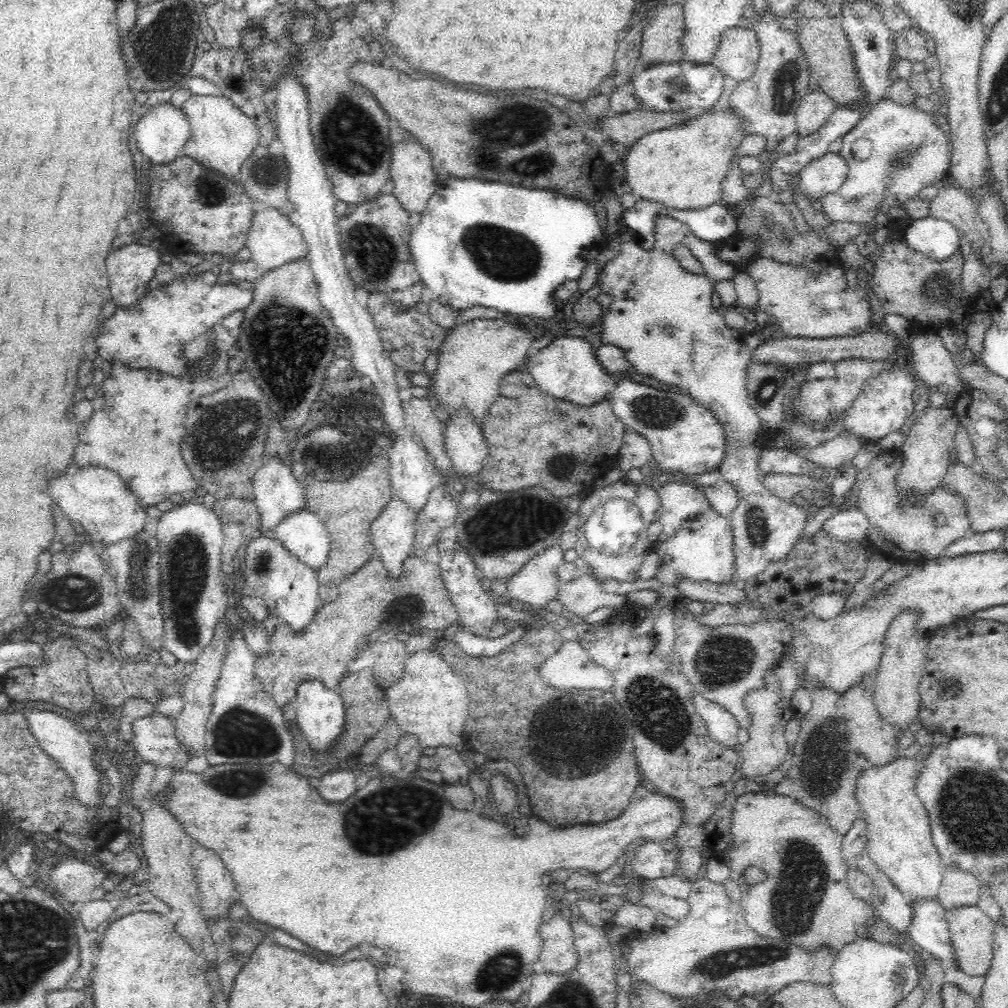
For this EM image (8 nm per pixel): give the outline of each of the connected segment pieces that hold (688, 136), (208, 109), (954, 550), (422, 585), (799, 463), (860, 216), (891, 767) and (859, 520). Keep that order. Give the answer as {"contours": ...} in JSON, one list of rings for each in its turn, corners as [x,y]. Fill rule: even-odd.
{"contours":[[[[728,108],[715,113],[697,113],[690,121],[678,127],[645,134],[627,149],[623,162],[626,169],[624,185],[637,201],[651,200],[676,210],[698,210],[722,202],[720,182],[728,172],[737,146],[745,137],[743,129],[742,121]]],[[[192,94],[182,103],[181,108],[190,123],[190,136],[183,146],[182,154],[188,155],[203,167],[214,169],[224,177],[235,180],[244,161],[259,144],[261,132],[254,120],[247,113],[242,113],[234,101],[222,94]]],[[[990,530],[984,533],[971,533],[949,544],[945,556],[959,557],[967,554],[999,550],[1000,542],[1007,537],[1007,530]]],[[[428,550],[428,554],[420,554],[420,557],[411,553],[402,564],[400,578],[387,576],[387,570],[377,559],[377,553],[374,557],[340,583],[337,599],[322,602],[321,607],[316,611],[314,620],[304,630],[292,632],[291,628],[278,618],[278,624],[272,636],[268,638],[270,654],[255,658],[254,673],[264,689],[264,694],[270,695],[280,708],[295,698],[300,682],[308,678],[316,678],[327,688],[334,689],[343,678],[348,663],[357,658],[357,649],[360,648],[360,644],[367,646],[369,635],[375,630],[380,630],[382,634],[385,634],[388,630],[397,628],[410,630],[412,626],[414,629],[428,630],[433,635],[438,632],[446,635],[458,626],[459,614],[448,595],[439,565],[436,564],[436,550]],[[361,637],[365,638],[363,643],[358,642]]],[[[772,447],[761,452],[758,460],[759,477],[764,478],[776,474],[792,474],[811,476],[821,468],[789,451],[786,447]]],[[[885,96],[878,100],[856,126],[843,136],[842,148],[840,148],[838,155],[848,165],[846,178],[838,190],[821,196],[817,207],[824,212],[826,217],[830,217],[832,222],[856,222],[860,228],[860,224],[870,225],[874,222],[880,202],[890,194],[896,197],[895,202],[901,204],[909,198],[919,196],[919,192],[924,186],[941,185],[947,180],[951,166],[951,143],[933,118],[918,109],[916,105],[902,106]],[[860,137],[870,140],[870,144],[872,144],[872,154],[865,160],[856,160],[854,152],[851,151],[852,144]]],[[[902,756],[894,762],[861,770],[855,795],[866,823],[866,849],[876,866],[909,900],[936,899],[943,881],[942,860],[931,837],[928,811],[917,795],[919,764]]],[[[856,504],[840,507],[836,516],[828,518],[820,532],[840,542],[860,541],[865,543],[869,526],[868,518]]]]}

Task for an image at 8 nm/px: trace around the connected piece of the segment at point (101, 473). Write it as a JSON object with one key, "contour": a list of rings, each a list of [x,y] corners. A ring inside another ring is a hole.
{"contour":[[[84,466],[74,476],[62,476],[50,480],[50,496],[71,521],[78,523],[98,547],[116,544],[124,538],[144,531],[147,512],[139,505],[126,483],[113,471],[102,466]]]}

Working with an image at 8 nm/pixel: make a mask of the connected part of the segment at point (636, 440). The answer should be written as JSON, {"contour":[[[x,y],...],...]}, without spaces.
{"contour":[[[636,431],[626,432],[616,466],[628,473],[634,468],[640,469],[644,465],[653,464],[652,460],[653,451],[649,440]]]}

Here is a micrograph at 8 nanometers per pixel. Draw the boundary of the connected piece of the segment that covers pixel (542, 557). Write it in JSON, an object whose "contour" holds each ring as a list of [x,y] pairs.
{"contour":[[[559,543],[545,548],[533,556],[514,576],[507,580],[507,599],[515,599],[527,608],[545,611],[545,607],[553,600],[558,600],[559,586],[562,584],[558,576],[559,566],[563,563],[564,549]]]}

